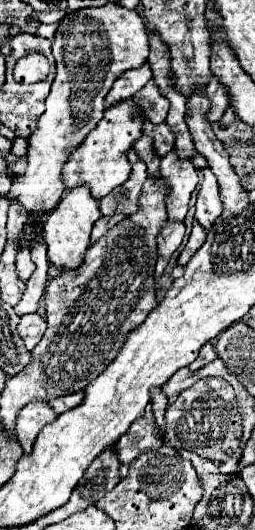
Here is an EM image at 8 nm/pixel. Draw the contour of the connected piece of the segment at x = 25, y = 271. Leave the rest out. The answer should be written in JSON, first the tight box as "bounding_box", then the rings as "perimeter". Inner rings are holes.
{"bounding_box":[16,249,34,281],"perimeter":[[[22,249],[18,255],[16,255],[16,273],[18,273],[18,279],[20,281],[28,281],[30,275],[34,273],[34,263],[30,259],[30,251],[28,249]]]}

